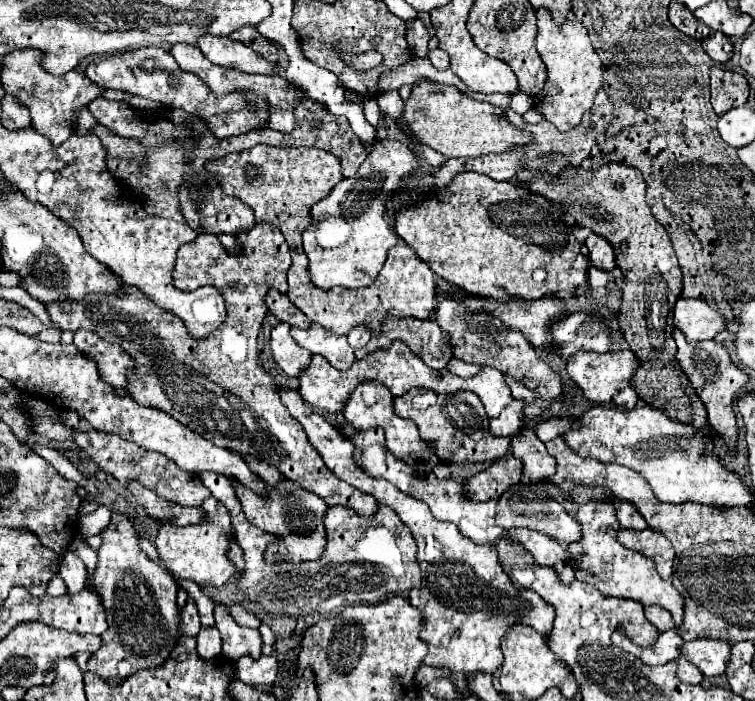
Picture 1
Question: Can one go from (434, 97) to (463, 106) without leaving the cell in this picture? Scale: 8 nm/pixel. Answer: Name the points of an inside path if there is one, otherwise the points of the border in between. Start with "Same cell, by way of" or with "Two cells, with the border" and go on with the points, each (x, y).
Same cell, by way of (462, 107)

